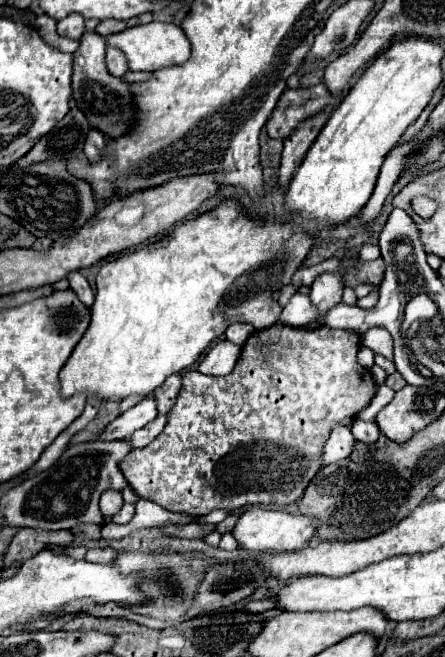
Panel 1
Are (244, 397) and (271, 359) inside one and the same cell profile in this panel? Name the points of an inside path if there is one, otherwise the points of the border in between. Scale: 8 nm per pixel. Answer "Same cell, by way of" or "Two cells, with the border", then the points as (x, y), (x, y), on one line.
Same cell, by way of (249, 399), (258, 382), (261, 373)

